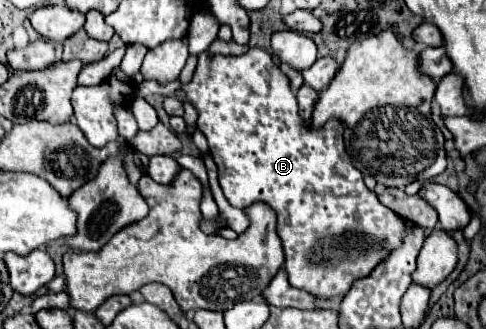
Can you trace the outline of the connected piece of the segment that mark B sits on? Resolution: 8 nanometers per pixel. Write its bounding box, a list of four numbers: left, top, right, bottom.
[186,47,408,299]

